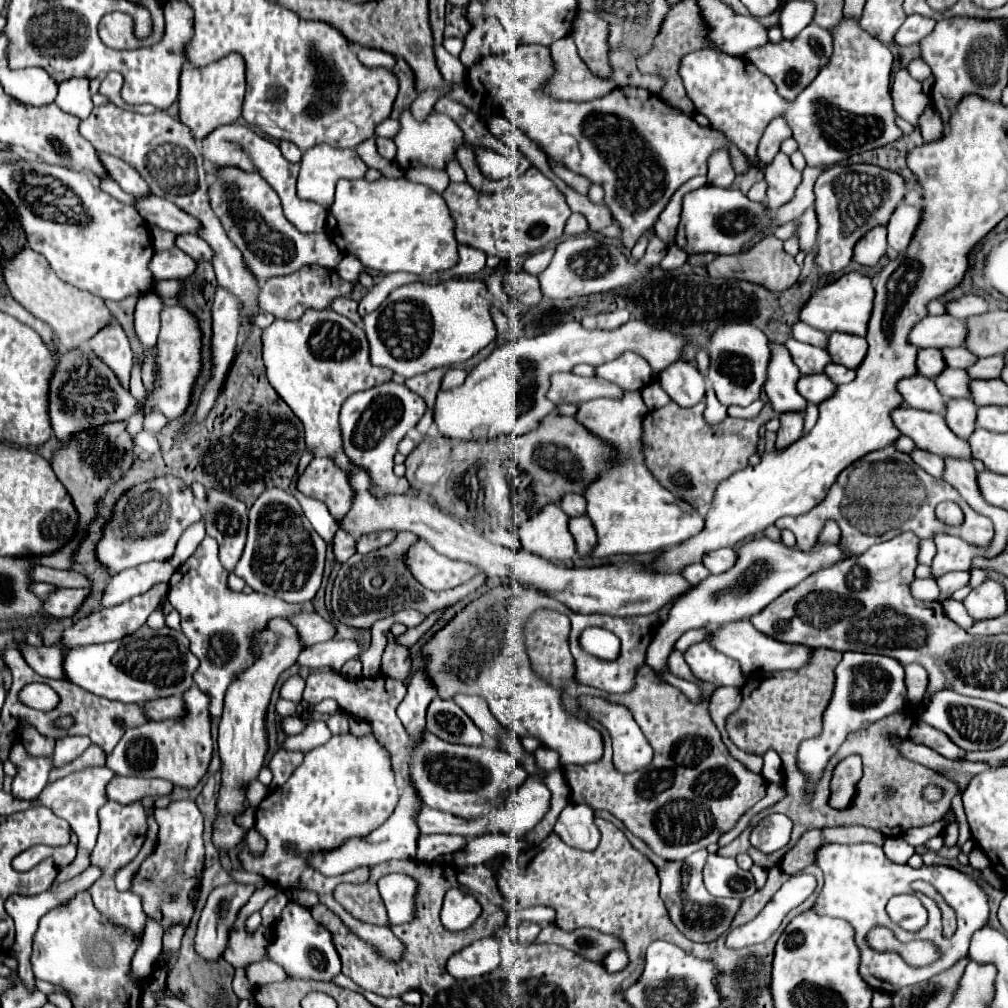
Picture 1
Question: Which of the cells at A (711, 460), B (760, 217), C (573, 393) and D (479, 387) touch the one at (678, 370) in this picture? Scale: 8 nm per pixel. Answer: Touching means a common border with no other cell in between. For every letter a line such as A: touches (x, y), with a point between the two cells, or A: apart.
A: touches (685, 407)
B: apart
C: apart
D: touches (664, 369)

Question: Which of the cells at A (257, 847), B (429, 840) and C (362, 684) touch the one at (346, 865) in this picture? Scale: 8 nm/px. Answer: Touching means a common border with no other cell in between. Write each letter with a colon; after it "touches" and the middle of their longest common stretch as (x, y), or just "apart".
A: apart
B: touches (416, 846)
C: touches (415, 791)

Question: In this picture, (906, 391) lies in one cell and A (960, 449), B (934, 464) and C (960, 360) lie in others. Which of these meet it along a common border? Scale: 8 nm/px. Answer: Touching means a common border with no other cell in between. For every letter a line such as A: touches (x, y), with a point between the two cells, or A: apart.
A: touches (921, 409)
B: apart
C: apart

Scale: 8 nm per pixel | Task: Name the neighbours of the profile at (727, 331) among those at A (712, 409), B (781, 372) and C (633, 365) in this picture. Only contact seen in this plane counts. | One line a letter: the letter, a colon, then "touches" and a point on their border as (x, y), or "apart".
A: touches (716, 395)
B: touches (767, 365)
C: apart

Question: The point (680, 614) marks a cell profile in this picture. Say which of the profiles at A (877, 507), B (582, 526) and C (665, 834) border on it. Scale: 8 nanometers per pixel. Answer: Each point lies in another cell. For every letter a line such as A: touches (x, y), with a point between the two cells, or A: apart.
A: touches (818, 534)
B: apart
C: touches (674, 685)

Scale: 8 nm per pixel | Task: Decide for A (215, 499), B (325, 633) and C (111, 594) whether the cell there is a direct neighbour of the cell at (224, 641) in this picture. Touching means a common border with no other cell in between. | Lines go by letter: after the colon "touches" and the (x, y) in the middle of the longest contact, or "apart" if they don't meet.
A: touches (218, 554)
B: touches (293, 611)
C: touches (172, 574)

